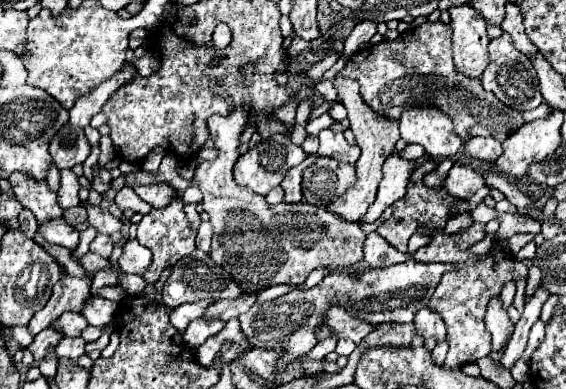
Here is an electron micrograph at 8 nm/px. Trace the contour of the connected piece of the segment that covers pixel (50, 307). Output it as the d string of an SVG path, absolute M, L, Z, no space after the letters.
M68 276L64 278L64 282L58 282L54 286L48 304L40 312L36 312L34 318L28 322L30 334L36 336L40 330L52 326L64 312L80 312L88 294L90 294L90 280L86 278Z

